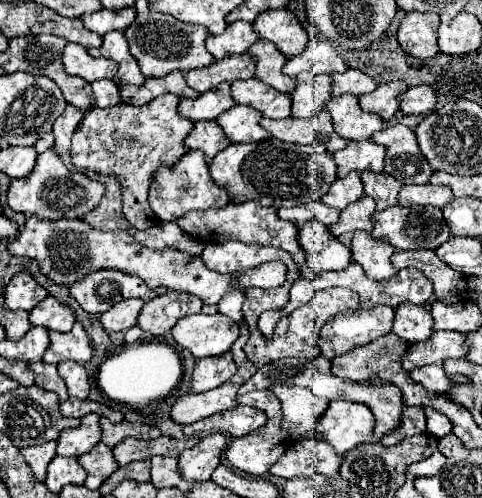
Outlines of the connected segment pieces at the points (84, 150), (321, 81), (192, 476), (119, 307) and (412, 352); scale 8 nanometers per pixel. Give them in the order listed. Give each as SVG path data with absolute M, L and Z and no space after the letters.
M174 94L154 98L144 106L120 104L112 108L92 108L72 136L72 164L80 170L94 170L98 174L113 174L122 186L122 210L126 220L136 230L146 230L160 222L148 206L148 188L152 174L160 166L172 166L188 152L184 138L192 130L192 122L176 114L178 100Z
M302 72L296 76L296 90L292 92L292 116L294 118L312 118L318 114L330 100L330 82L328 74L308 74Z
M216 432L202 438L194 448L184 450L178 456L178 470L182 478L188 482L210 480L212 472L220 464L220 454L224 446L226 446L226 438L220 432Z
M136 298L118 302L108 312L100 314L100 322L102 322L102 326L104 326L106 332L128 330L128 328L132 328L136 324L136 318L138 318L142 306L144 306L144 302L136 300Z
M434 332L428 340L412 344L404 356L402 366L404 370L412 372L414 368L422 368L428 364L442 364L448 358L464 358L464 334L460 332Z

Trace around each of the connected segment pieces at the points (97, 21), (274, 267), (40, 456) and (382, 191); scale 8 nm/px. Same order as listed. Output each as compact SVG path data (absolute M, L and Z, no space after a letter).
M102 8L98 12L84 14L82 22L88 30L104 36L106 32L112 32L112 30L126 30L134 18L136 18L134 8L124 8L124 10L104 10Z
M268 262L268 264L258 266L256 270L248 270L244 274L234 274L234 278L242 284L244 290L248 286L274 288L286 280L286 266L282 262Z
M46 442L46 444L40 444L40 446L22 448L20 454L24 456L24 460L28 462L30 470L34 472L34 478L36 480L44 480L46 466L56 456L56 442Z
M364 172L362 184L364 184L364 194L376 202L376 210L384 210L398 204L398 192L402 184L396 178L376 172Z

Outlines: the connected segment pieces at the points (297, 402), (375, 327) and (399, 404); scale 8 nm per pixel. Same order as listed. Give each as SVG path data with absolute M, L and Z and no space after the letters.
M274 384L270 390L282 404L284 430L294 440L312 436L312 426L316 426L316 418L320 418L320 414L324 414L324 410L328 408L330 402L300 386Z
M376 306L372 310L356 308L334 316L322 326L320 348L322 356L332 360L338 354L352 350L354 346L368 344L388 332L392 332L394 308Z
M340 380L336 398L350 400L350 402L362 402L362 404L370 406L374 420L376 420L374 430L372 430L374 442L378 442L386 432L390 432L392 428L396 428L400 424L404 402L402 402L400 390L396 386L384 384L380 380L374 380L374 386Z

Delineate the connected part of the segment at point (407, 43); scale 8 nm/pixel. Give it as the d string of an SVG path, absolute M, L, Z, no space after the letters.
M408 12L398 28L398 42L402 50L416 58L434 58L438 54L436 30L440 18L436 14L416 14Z

